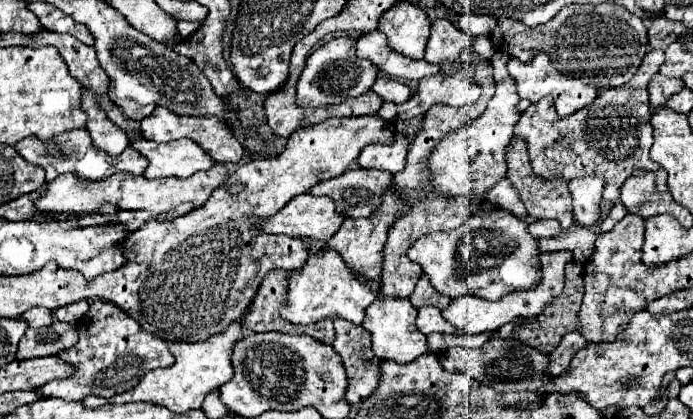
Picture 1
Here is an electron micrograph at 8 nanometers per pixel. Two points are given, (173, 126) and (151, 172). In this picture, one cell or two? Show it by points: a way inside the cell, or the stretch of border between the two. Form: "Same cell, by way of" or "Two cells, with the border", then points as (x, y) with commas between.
Two cells, with the border (138, 127), (142, 137), (153, 142), (169, 143), (173, 140), (188, 138), (201, 146), (214, 160), (214, 163)

